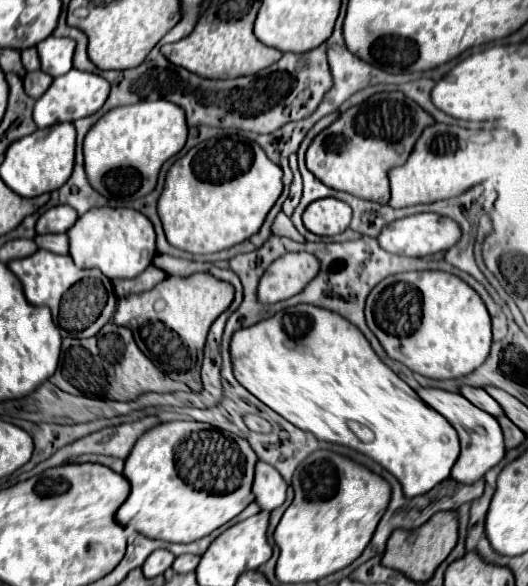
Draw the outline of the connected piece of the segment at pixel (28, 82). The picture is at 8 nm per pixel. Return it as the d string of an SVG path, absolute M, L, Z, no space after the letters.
M35 71L35 73L27 73L25 79L23 79L23 85L25 85L25 93L31 95L33 99L39 99L51 85L53 77L43 73L43 71Z

